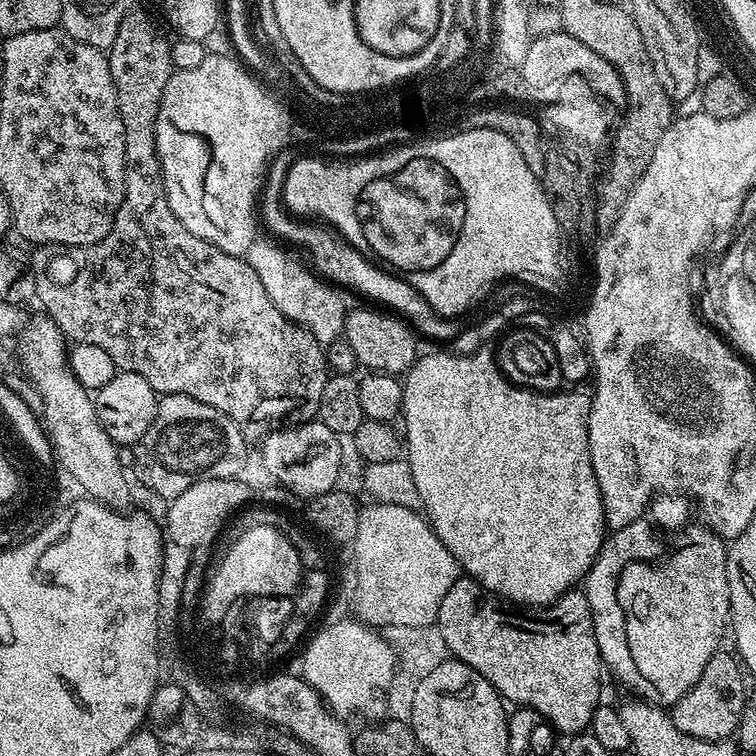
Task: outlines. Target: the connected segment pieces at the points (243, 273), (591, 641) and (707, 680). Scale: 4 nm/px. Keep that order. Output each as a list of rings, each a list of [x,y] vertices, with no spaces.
[[[133,10],[122,18],[122,26],[118,26],[118,38],[114,38],[111,48],[107,49],[106,55],[110,66],[110,78],[114,78],[114,90],[118,94],[118,110],[122,114],[122,130],[124,131],[124,197],[120,203],[120,208],[116,211],[114,222],[110,226],[110,234],[102,238],[96,244],[86,246],[62,246],[61,244],[41,244],[35,249],[36,252],[30,259],[30,267],[34,274],[36,283],[35,299],[40,300],[40,304],[46,316],[51,319],[69,341],[77,344],[89,344],[98,346],[114,358],[117,369],[121,372],[133,372],[142,374],[150,386],[154,386],[157,394],[165,396],[189,396],[198,402],[206,402],[214,406],[226,418],[230,418],[238,426],[238,430],[243,434],[245,441],[263,441],[269,432],[274,432],[278,428],[285,426],[295,426],[297,424],[307,424],[319,413],[320,403],[322,402],[322,390],[326,386],[330,375],[328,363],[324,360],[324,348],[310,334],[307,328],[301,324],[296,324],[292,320],[287,320],[270,302],[270,294],[262,286],[262,281],[254,270],[250,270],[247,259],[244,256],[231,256],[218,246],[190,234],[182,222],[170,210],[168,195],[164,189],[164,175],[160,172],[160,159],[156,153],[156,119],[158,118],[158,106],[162,94],[166,90],[166,82],[170,82],[174,71],[172,66],[172,45],[169,37],[164,37],[160,33],[160,28],[141,10]]]
[[[464,574],[457,578],[450,590],[446,590],[446,598],[442,598],[442,606],[436,615],[435,627],[445,639],[449,653],[455,659],[482,674],[482,678],[494,685],[505,701],[513,700],[513,705],[532,708],[541,721],[549,725],[552,723],[560,732],[583,733],[591,725],[594,710],[601,707],[602,661],[594,634],[588,596],[583,590],[562,594],[558,600],[547,606],[525,610],[485,592],[478,581]]]
[[[727,650],[716,652],[714,658],[706,662],[706,670],[702,670],[698,682],[694,682],[694,686],[690,686],[686,694],[682,694],[678,703],[671,705],[670,719],[674,726],[678,726],[678,730],[682,730],[682,734],[699,740],[727,740],[735,737],[746,695],[746,687],[744,688],[746,672],[741,661],[731,651],[729,652]]]

